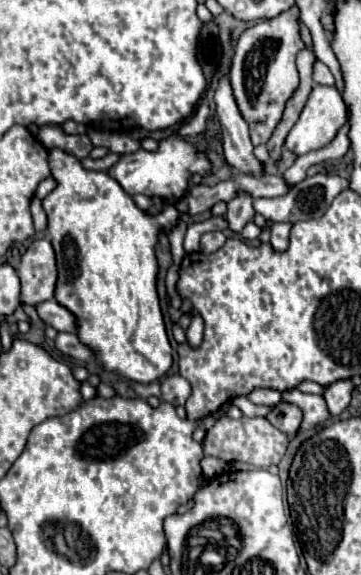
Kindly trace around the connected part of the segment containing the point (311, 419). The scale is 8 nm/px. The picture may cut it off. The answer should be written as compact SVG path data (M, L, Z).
M295 388L295 390L287 390L287 392L283 394L283 400L299 406L301 412L303 412L303 422L301 422L297 434L301 434L301 432L305 432L305 430L311 430L311 428L315 428L317 424L329 420L329 410L327 410L327 406L325 406L323 396L319 396L319 394L303 394L303 392L299 392L299 390Z

